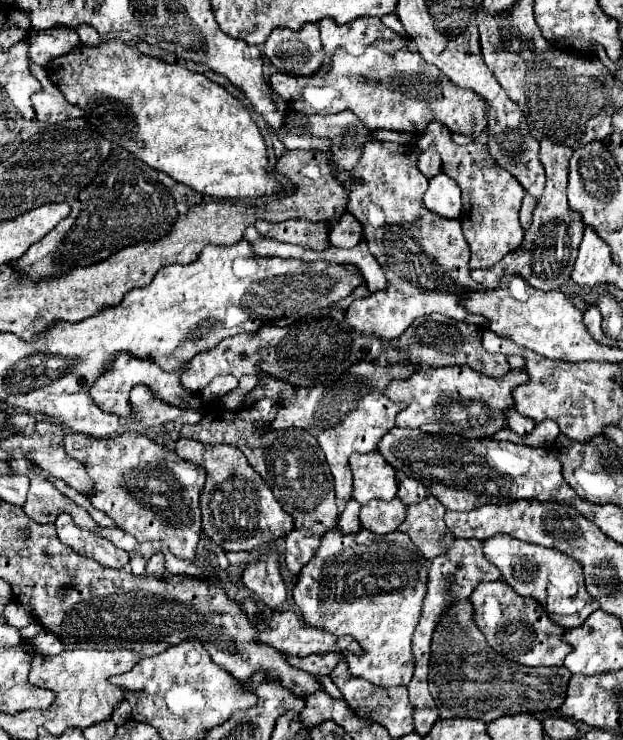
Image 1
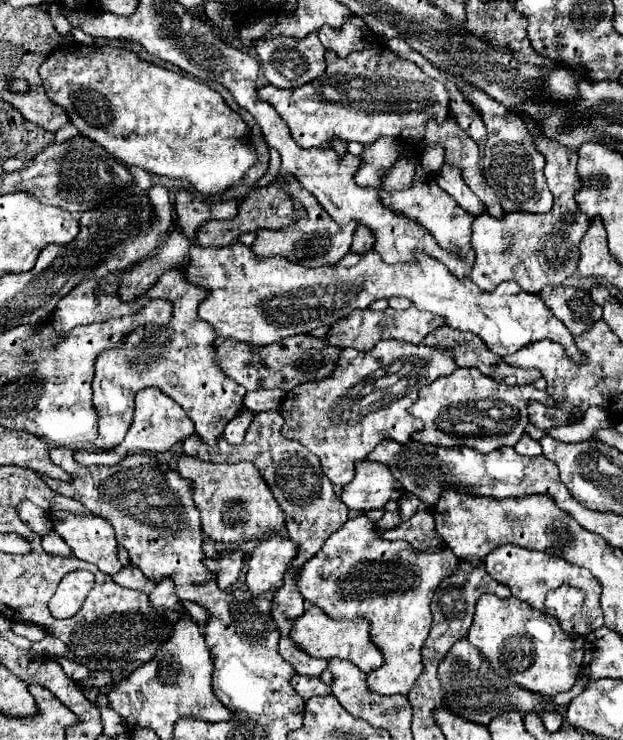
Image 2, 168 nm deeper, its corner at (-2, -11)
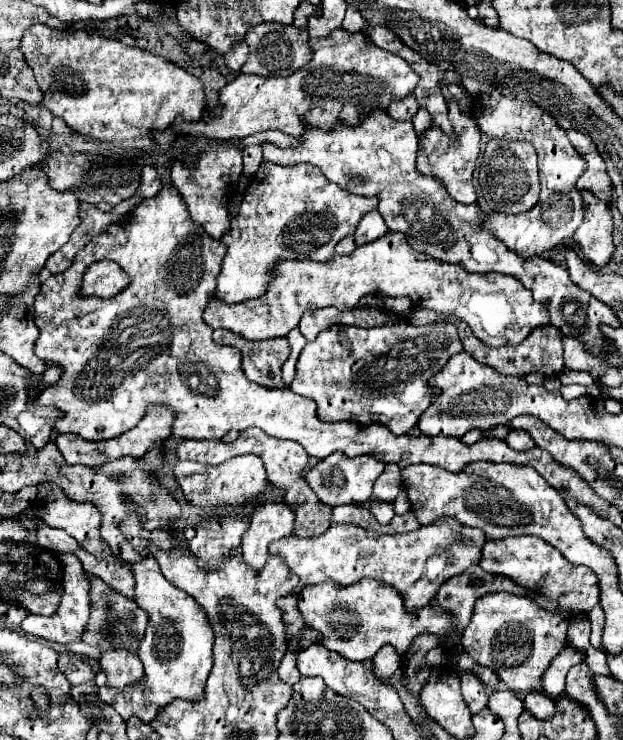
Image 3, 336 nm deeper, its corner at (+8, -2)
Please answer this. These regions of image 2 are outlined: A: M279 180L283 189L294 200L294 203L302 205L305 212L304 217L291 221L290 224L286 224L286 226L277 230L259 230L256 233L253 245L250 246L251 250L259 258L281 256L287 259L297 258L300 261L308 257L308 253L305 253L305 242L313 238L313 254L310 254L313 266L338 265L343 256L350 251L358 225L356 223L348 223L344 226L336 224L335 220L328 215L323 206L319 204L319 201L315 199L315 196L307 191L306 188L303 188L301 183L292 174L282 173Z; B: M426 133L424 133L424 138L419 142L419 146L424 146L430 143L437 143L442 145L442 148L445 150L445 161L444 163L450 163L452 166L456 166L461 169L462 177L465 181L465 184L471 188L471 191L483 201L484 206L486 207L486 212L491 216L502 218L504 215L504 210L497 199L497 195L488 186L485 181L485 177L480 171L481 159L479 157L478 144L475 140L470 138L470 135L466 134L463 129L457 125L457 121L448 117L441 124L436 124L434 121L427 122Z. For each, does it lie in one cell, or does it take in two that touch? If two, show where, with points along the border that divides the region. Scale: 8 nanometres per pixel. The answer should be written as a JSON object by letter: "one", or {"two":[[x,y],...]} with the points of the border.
{"A":"one","B":"one"}

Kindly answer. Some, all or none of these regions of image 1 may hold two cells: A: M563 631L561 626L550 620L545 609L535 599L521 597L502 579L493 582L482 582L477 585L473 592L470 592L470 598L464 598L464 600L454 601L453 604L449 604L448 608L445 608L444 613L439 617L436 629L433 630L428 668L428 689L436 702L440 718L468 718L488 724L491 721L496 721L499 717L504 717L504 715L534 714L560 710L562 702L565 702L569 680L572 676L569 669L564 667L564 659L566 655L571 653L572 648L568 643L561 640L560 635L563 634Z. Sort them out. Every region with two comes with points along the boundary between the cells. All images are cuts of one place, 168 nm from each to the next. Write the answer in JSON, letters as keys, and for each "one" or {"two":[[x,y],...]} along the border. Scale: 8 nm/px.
{"A":{"two":[[470,598],[474,624],[486,642],[503,657],[528,666],[563,666]]}}

